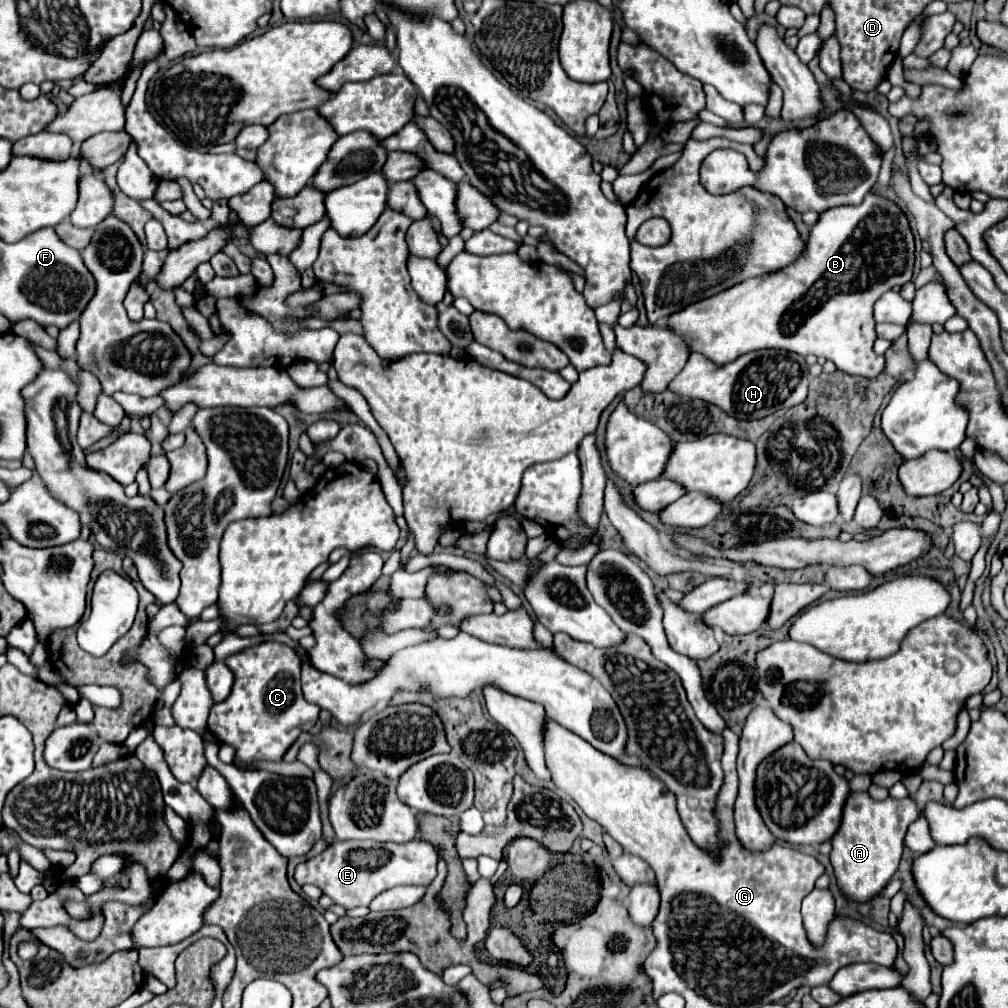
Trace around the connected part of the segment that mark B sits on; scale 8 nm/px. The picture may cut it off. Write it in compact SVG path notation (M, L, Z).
M869 193L857 207L837 207L821 213L807 239L807 251L797 263L791 263L775 273L747 279L727 291L721 291L705 301L673 313L667 325L679 335L691 353L701 353L717 365L725 365L747 351L759 349L785 349L807 355L823 355L831 359L837 369L861 377L877 377L883 369L883 355L873 353L875 321L873 303L895 285L911 281L915 263L915 241L905 213L879 195Z

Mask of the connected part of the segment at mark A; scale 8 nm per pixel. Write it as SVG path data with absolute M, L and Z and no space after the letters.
M849 793L843 807L841 827L837 829L837 835L833 835L831 839L831 865L835 869L839 887L845 891L849 899L867 901L887 885L887 881L897 871L907 827L917 817L919 809L909 797L887 797L883 801L877 801L869 793Z

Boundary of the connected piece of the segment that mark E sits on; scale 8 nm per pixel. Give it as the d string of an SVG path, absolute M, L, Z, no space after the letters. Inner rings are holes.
M335 839L323 853L299 863L295 867L295 881L299 885L317 885L333 903L345 909L369 905L375 895L397 885L423 885L435 879L439 855L431 843L413 839L409 843L377 843L377 841L339 841Z

